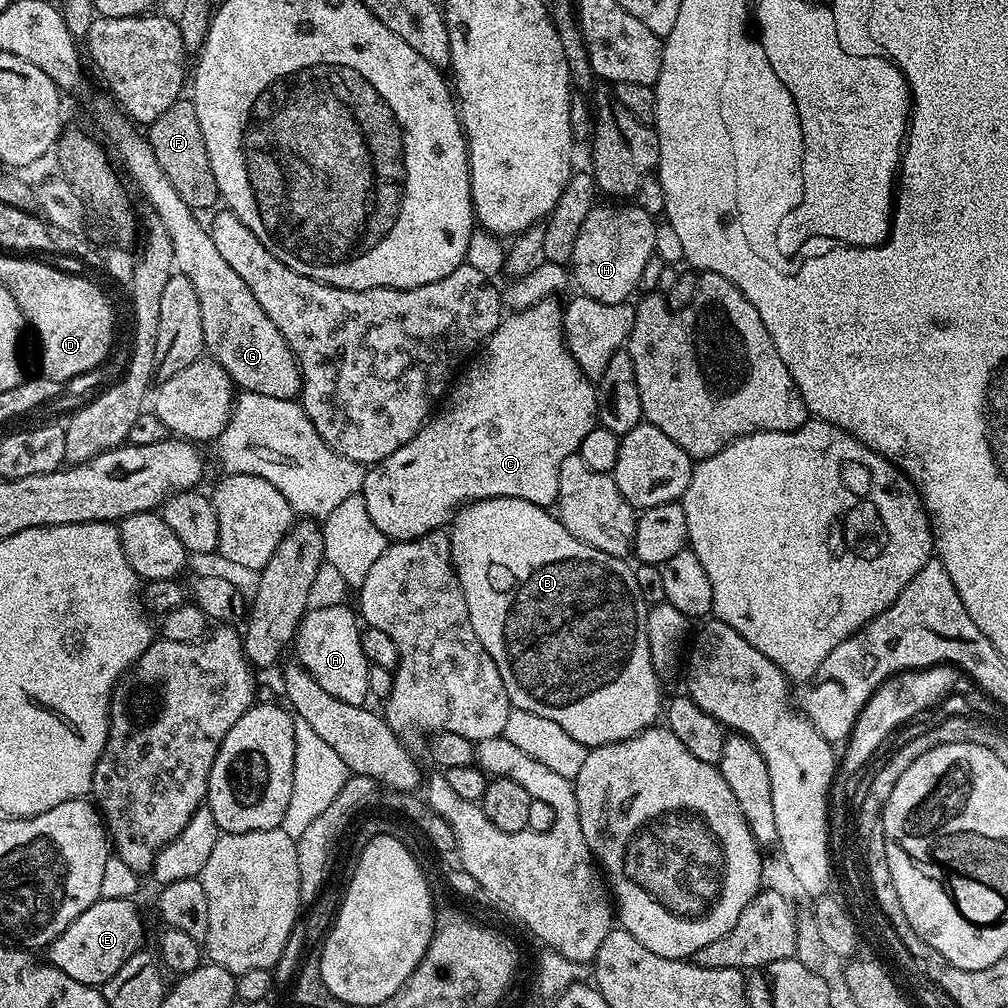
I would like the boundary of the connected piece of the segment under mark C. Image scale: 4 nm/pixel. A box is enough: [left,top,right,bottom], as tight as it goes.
[362,298,598,541]

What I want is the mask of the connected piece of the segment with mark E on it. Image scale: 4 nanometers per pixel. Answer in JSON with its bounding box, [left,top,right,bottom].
[50,899,144,986]

